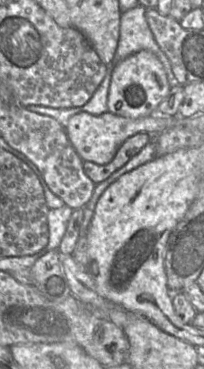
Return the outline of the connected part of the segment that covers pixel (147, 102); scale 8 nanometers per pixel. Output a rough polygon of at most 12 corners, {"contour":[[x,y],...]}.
{"contour":[[158,57],[113,66],[108,112],[150,116],[170,89]]}

